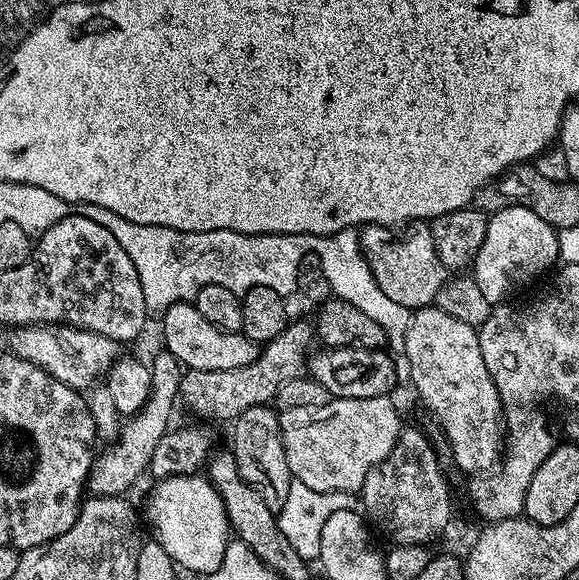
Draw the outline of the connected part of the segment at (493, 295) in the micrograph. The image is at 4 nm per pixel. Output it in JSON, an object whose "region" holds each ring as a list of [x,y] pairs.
{"region":[[[511,207],[489,215],[486,241],[482,241],[482,249],[478,249],[478,257],[470,268],[471,278],[478,281],[478,289],[482,289],[486,301],[493,305],[503,304],[539,275],[547,276],[560,259],[557,232],[557,228],[542,221],[538,213],[525,207]]]}

